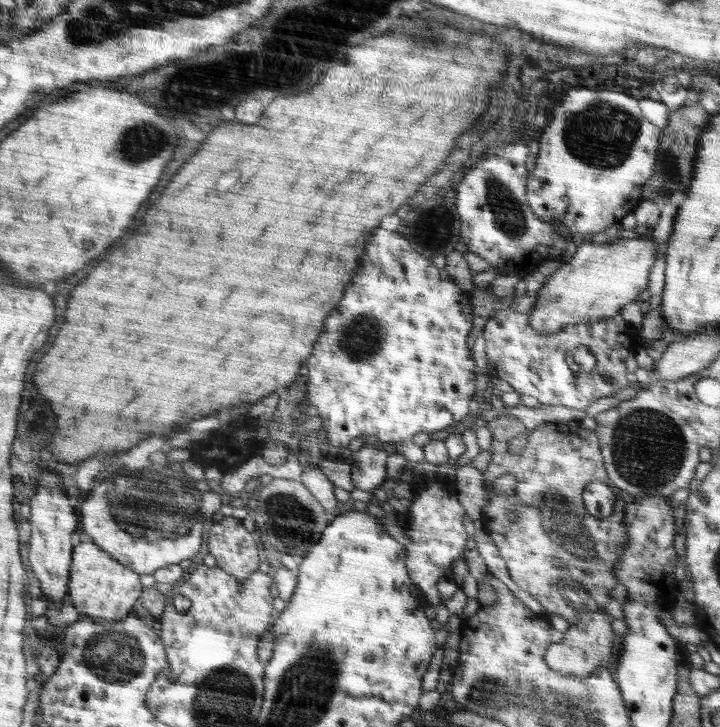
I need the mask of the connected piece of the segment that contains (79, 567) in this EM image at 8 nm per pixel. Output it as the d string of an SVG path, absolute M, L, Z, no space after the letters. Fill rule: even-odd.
M78 541L74 561L71 563L68 598L82 616L100 619L100 621L124 619L133 613L132 609L135 606L139 605L138 600L142 591L140 575L136 571L122 565L104 549L100 549L94 541Z

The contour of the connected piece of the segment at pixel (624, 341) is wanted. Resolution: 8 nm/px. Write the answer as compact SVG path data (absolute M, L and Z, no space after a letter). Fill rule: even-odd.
M513 307L500 309L494 316L488 318L479 325L478 334L483 336L486 341L486 356L488 359L488 372L506 380L512 388L520 394L534 396L543 404L550 406L566 406L566 408L577 408L584 410L598 398L608 398L620 390L630 386L626 379L625 362L640 350L640 346L634 341L638 326L626 322L619 314L610 318L604 318L595 322L580 322L580 324L570 324L564 330L560 330L554 336L542 336L537 334L534 328L528 324L526 316L530 315L530 309L527 312L518 312ZM578 346L586 346L596 358L596 364L589 372L573 372L566 363L565 357L569 355Z

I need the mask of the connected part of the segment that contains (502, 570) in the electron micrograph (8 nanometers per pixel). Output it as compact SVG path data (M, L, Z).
M478 530L476 534L474 534L474 539L476 539L476 549L478 549L480 556L484 559L491 579L504 583L512 591L512 594L516 596L520 602L524 602L530 610L538 613L544 612L545 608L542 608L540 602L537 602L535 598L530 596L530 593L525 588L518 586L518 584L512 580L505 560L502 558L492 537L488 535L488 532Z

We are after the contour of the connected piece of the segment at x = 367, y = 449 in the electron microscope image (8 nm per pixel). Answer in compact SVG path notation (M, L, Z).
M364 444L359 450L354 451L352 459L348 460L352 472L352 483L354 488L373 491L382 485L386 475L386 458L388 453L384 450L374 448L373 445Z

